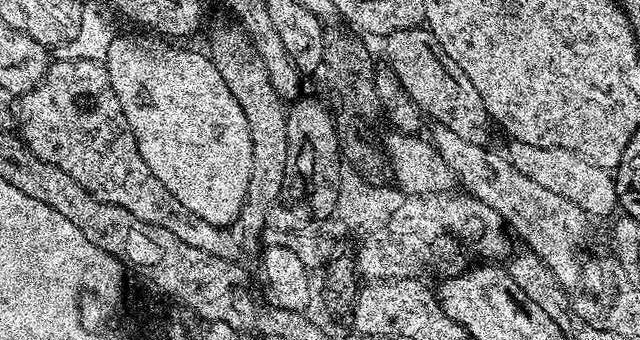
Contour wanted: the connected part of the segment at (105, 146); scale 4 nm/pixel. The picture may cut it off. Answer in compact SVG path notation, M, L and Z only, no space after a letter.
M57 58L48 68L44 75L44 80L38 84L33 91L28 91L25 95L19 96L20 103L20 128L18 134L24 140L25 145L42 161L50 161L50 165L58 165L62 173L67 173L69 177L74 177L86 193L90 193L98 202L118 205L126 209L126 213L134 213L138 221L146 221L150 225L158 225L162 229L167 229L169 233L174 233L174 237L186 241L186 245L194 245L194 249L202 249L206 253L214 253L214 257L235 260L240 247L236 244L236 239L231 234L229 228L210 225L210 221L202 221L202 217L194 217L180 204L178 197L170 193L150 173L150 165L142 161L138 153L138 145L134 141L134 133L122 113L122 105L114 93L114 85L110 85L108 70L103 62L94 60L62 60Z

